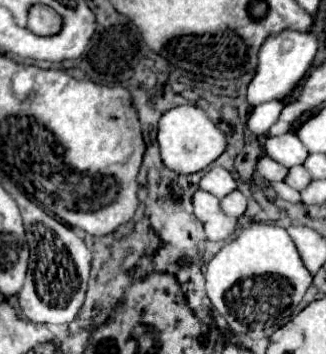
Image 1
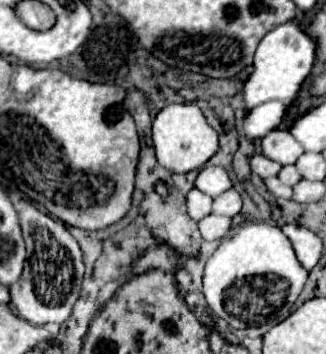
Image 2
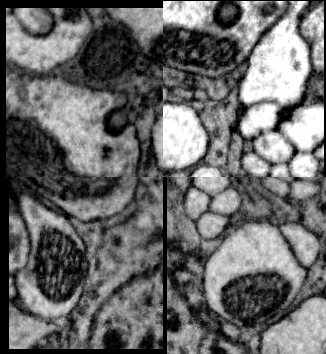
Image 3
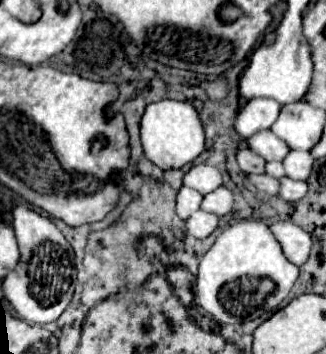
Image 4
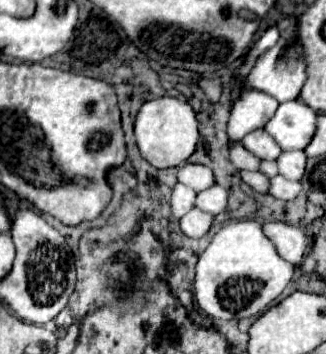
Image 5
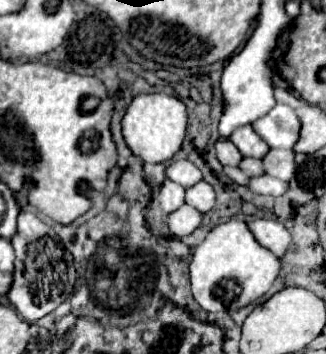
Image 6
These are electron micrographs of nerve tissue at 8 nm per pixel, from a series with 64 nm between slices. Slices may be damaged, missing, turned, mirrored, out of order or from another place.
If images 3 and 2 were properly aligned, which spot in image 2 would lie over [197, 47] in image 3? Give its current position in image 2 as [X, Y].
[199, 46]

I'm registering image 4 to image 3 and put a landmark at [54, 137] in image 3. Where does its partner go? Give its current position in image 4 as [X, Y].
[49, 129]

